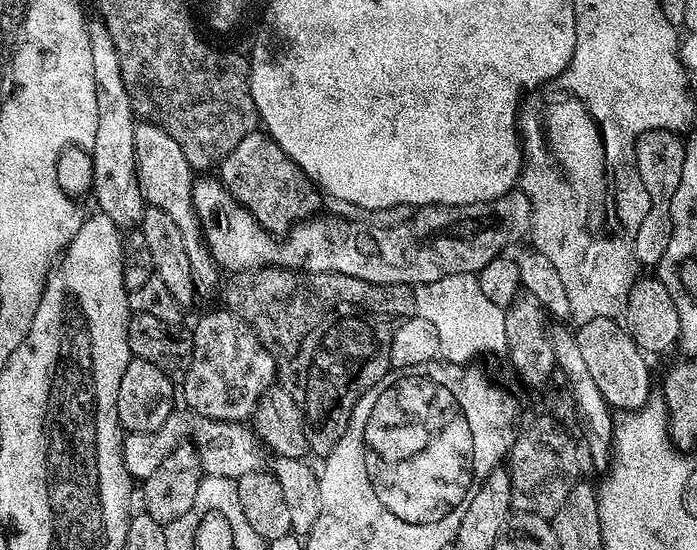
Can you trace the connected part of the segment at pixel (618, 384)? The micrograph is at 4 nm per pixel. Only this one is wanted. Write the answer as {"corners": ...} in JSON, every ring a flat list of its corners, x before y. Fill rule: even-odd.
{"corners":[[597,316,594,320,579,325,575,336,585,365,608,406,616,410,637,411,649,403,650,374,644,360,645,355,627,329,616,321,613,317]]}

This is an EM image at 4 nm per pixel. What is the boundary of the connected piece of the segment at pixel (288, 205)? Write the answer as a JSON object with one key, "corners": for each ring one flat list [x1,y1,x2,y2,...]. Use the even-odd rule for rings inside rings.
{"corners":[[263,130,246,134,246,138,242,138,242,142,238,142,238,146,230,150,230,154,226,154,224,161,218,165,218,179,236,199,237,204,242,205,269,234,287,233,293,224,311,217,322,204,321,193,311,178,288,157,286,150,282,150,282,146,278,146,278,142,274,142,274,138]]}

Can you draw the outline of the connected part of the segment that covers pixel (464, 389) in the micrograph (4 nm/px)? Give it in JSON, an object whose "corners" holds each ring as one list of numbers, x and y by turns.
{"corners":[[437,358,422,364,426,382,430,384,430,374,436,374,446,382,446,406,444,414,438,418,434,424,434,412,432,412,432,402,430,402,430,388,428,388,428,402,426,404,426,414,422,416,422,424,426,430,426,438,430,446,436,446,436,436,442,432,446,426,454,424,456,416,464,416,468,426,472,428,472,446,474,446,474,470,472,470,473,494,470,494,470,502,474,499,474,494,478,494,480,487,492,471,501,467,502,461,512,451,512,443,516,441,518,423,516,424,516,400,508,392,503,392,496,384,484,380,484,376,474,366,465,366,460,362,445,362]]}

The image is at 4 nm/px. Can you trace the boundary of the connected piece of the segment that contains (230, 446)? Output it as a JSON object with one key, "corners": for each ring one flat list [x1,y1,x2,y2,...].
{"corners":[[173,410,170,418,153,432,129,432,124,436,124,465,133,481,143,482,179,445,189,440,196,449,205,476,237,480,242,474,259,472,265,467,266,449,251,427,231,420,211,420,191,410]]}

